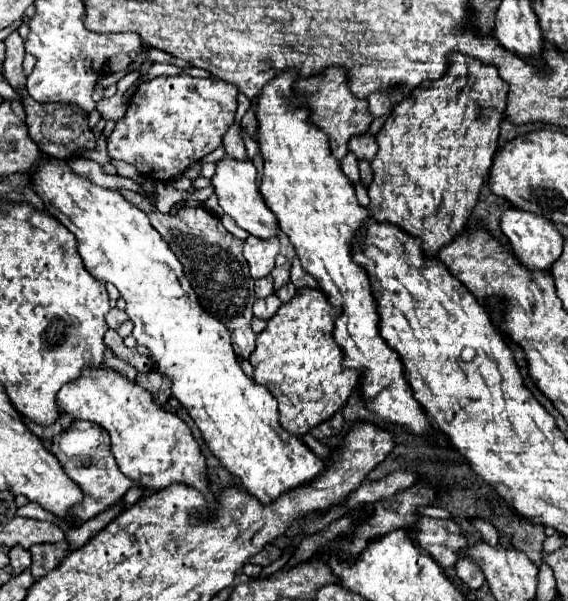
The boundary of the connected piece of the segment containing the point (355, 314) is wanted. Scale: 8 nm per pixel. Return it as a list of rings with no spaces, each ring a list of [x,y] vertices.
[[[293,72],[279,74],[267,82],[257,98],[259,148],[265,160],[259,190],[277,216],[281,232],[285,232],[295,246],[303,270],[319,280],[329,304],[343,310],[335,320],[333,338],[341,346],[343,366],[361,370],[365,406],[379,418],[401,424],[411,434],[435,436],[425,410],[421,410],[421,404],[413,398],[413,390],[409,390],[399,354],[389,348],[379,334],[379,314],[371,294],[369,274],[353,262],[351,248],[359,228],[369,220],[369,212],[357,202],[353,184],[331,156],[329,138],[307,122],[309,112],[301,108],[303,100],[293,94],[293,82]]]

